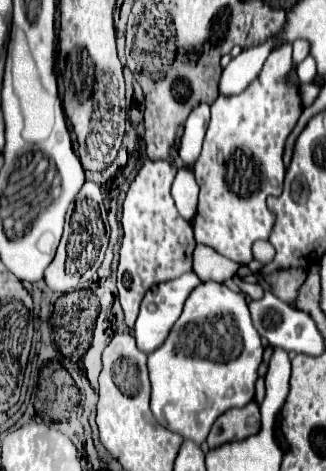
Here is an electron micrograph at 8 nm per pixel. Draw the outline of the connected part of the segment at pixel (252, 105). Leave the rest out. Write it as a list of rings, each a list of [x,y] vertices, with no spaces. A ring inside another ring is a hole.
[[[284,44],[270,52],[260,76],[240,94],[234,96],[218,96],[212,104],[212,120],[206,130],[202,152],[194,164],[194,174],[200,186],[200,202],[198,212],[194,216],[194,236],[198,244],[210,246],[236,264],[248,264],[252,260],[252,242],[268,240],[270,230],[274,226],[274,214],[266,206],[268,196],[278,196],[282,192],[284,182],[284,164],[282,152],[288,134],[302,114],[300,92],[296,86],[286,82],[286,76],[292,68],[292,44]]]

